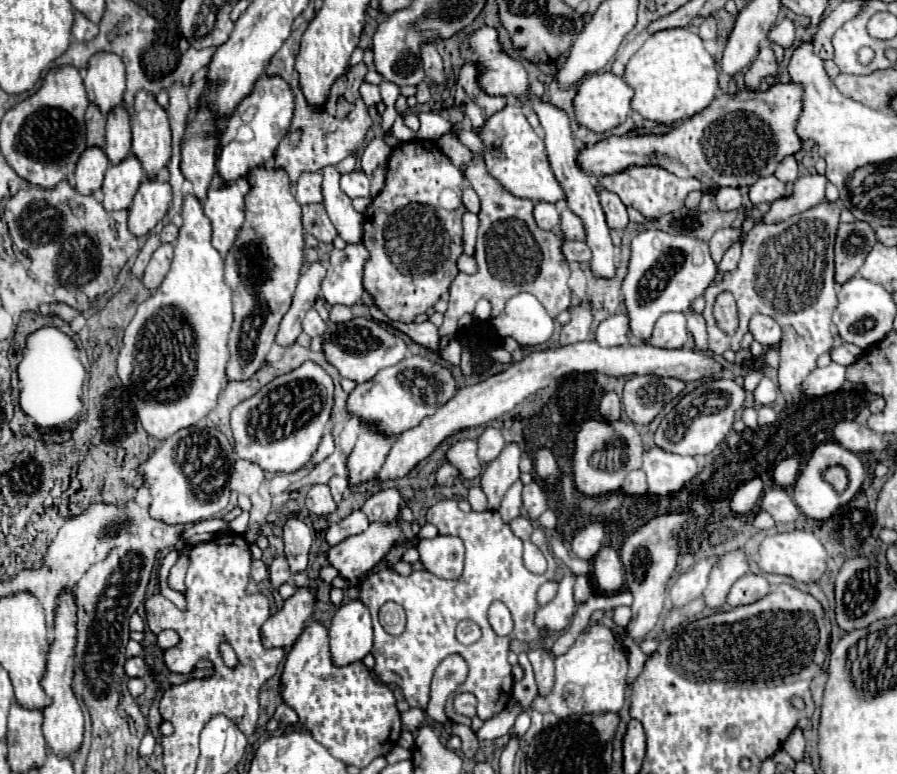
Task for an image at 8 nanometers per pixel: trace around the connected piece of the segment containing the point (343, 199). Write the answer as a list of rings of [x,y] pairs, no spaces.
[[[330,165],[322,169],[322,177],[322,205],[330,221],[346,243],[358,243],[362,235],[362,215],[354,211],[350,197],[340,189],[340,173]]]

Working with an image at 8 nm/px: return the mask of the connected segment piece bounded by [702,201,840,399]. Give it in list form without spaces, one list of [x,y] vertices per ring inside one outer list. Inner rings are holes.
[[[830,201],[790,217],[776,225],[756,225],[742,243],[742,259],[734,271],[726,271],[722,281],[710,285],[704,291],[706,309],[704,319],[710,331],[710,347],[714,355],[722,355],[726,349],[738,351],[742,337],[748,333],[748,321],[754,313],[770,315],[784,331],[780,345],[780,389],[794,399],[802,399],[802,381],[816,367],[816,359],[832,349],[832,311],[838,305],[834,283],[834,239],[840,223],[840,207]],[[722,291],[730,291],[736,297],[740,327],[734,335],[726,335],[714,315],[714,297]]]

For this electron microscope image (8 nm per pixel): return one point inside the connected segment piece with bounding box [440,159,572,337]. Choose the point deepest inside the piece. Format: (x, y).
(513, 254)

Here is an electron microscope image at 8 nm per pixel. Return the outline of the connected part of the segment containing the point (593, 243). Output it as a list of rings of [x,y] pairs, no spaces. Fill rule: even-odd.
[[[530,99],[532,101],[532,109],[538,113],[540,117],[540,125],[544,129],[544,135],[546,135],[546,149],[548,149],[548,159],[550,159],[550,169],[554,173],[554,177],[558,179],[558,183],[562,185],[564,189],[564,195],[566,195],[566,205],[572,213],[576,213],[584,227],[586,227],[586,245],[592,249],[592,261],[590,261],[590,271],[594,277],[598,279],[612,279],[614,277],[614,257],[616,257],[616,247],[612,245],[612,239],[610,239],[610,229],[606,225],[606,219],[604,219],[604,211],[600,207],[600,201],[598,201],[598,193],[596,193],[596,179],[586,175],[580,167],[578,167],[578,149],[574,145],[574,137],[572,137],[572,131],[570,131],[570,119],[568,115],[550,105],[550,103],[544,103],[540,99]]]

